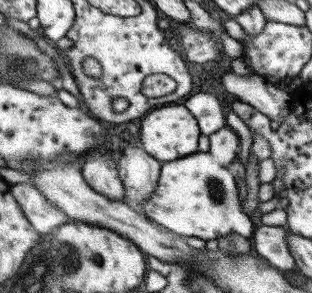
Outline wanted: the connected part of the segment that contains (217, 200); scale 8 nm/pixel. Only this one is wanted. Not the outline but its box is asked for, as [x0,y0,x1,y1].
[140,151,254,240]

